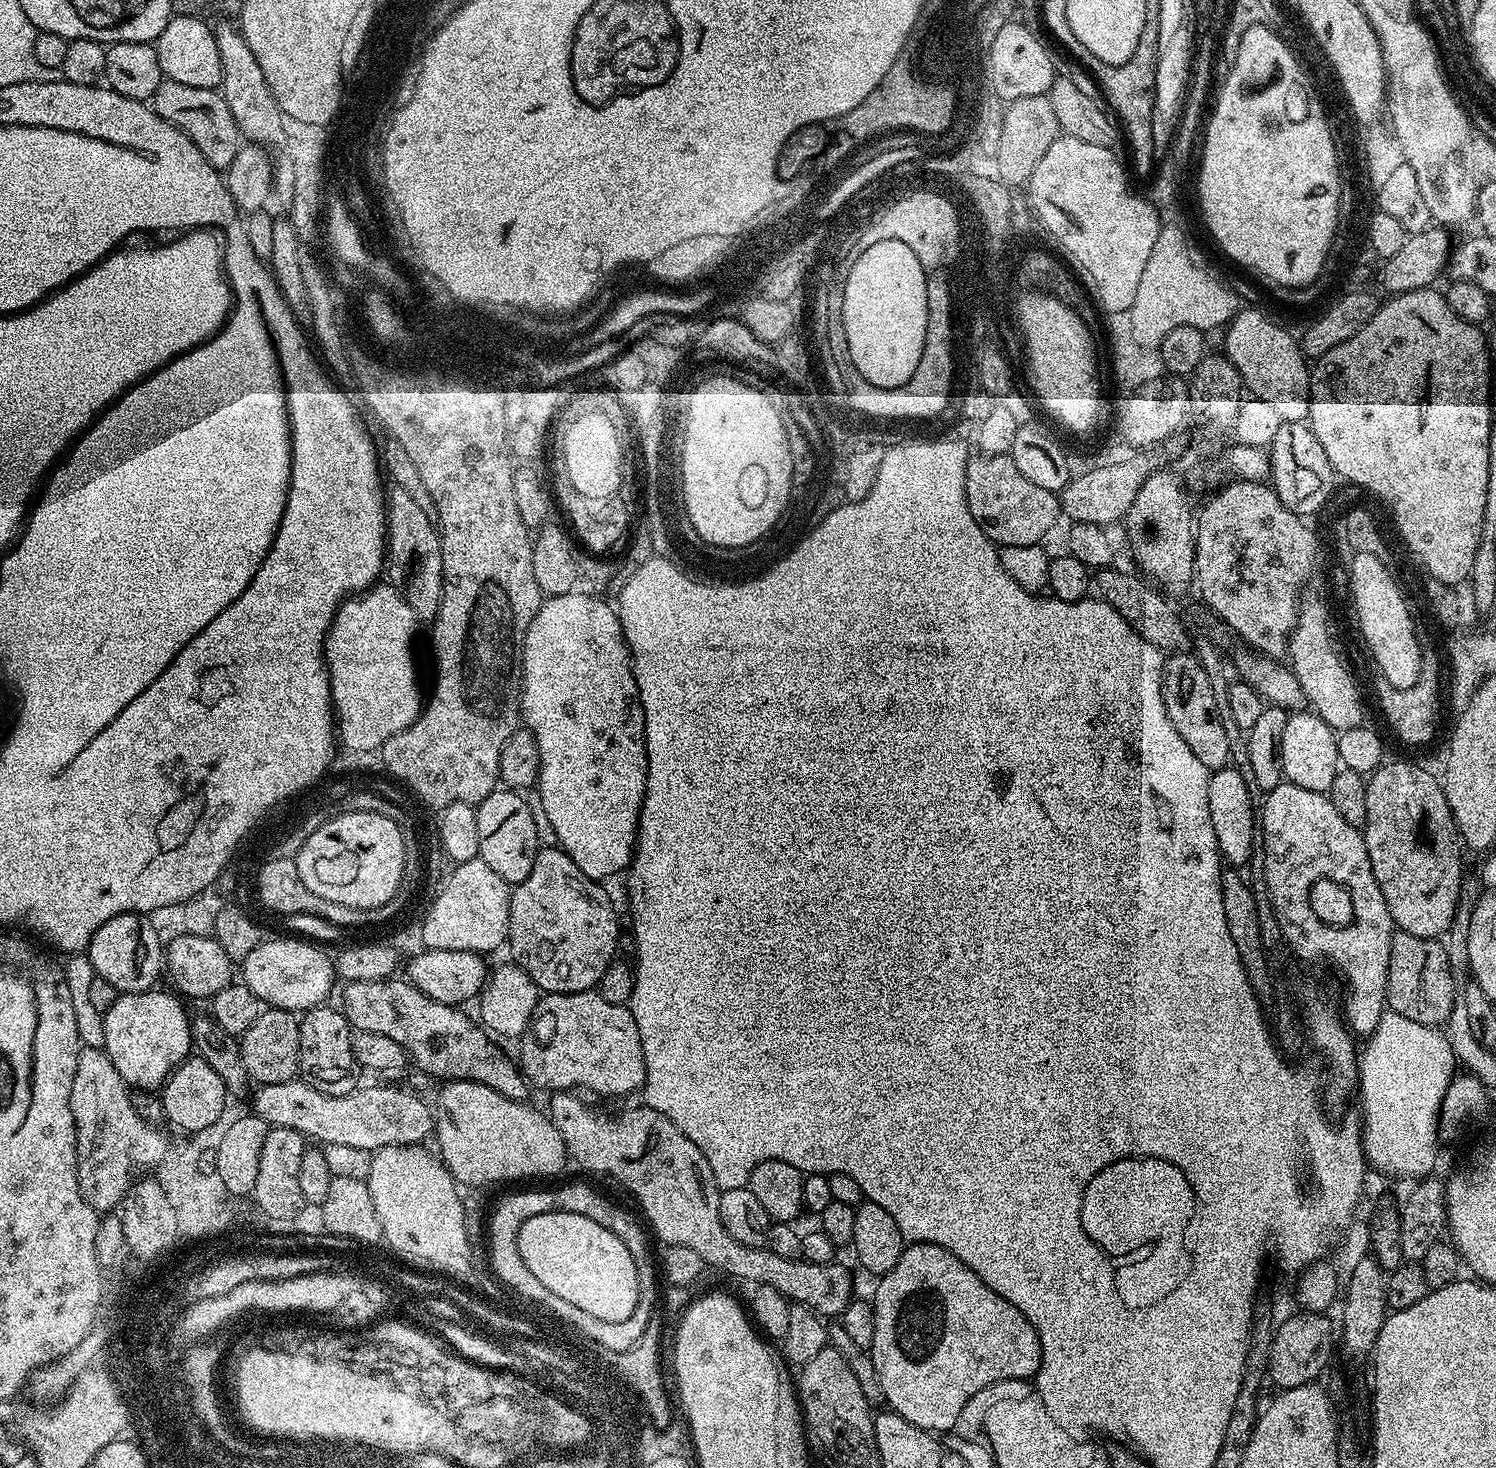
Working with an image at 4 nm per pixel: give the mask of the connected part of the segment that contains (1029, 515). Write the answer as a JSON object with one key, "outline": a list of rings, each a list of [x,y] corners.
{"outline":[[[974,454],[970,458],[968,480],[966,481],[966,502],[970,506],[970,514],[974,514],[974,522],[978,522],[978,526],[982,530],[982,534],[986,534],[986,538],[990,538],[992,543],[997,546],[1030,546],[1031,544],[1040,544],[1043,541],[1043,536],[1055,526],[1056,519],[1061,519],[1062,516],[1062,509],[1057,493],[1050,490],[1042,490],[1042,486],[1034,486],[1034,482],[1030,482],[1030,478],[1026,478],[1026,474],[1022,474],[1022,470],[1018,470],[1018,466],[1014,466],[1011,455],[1008,454],[1000,456]]]}

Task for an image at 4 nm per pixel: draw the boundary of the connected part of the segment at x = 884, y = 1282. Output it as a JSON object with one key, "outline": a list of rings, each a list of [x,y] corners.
{"outline":[[[909,1243],[898,1258],[894,1270],[890,1270],[886,1275],[879,1277],[877,1284],[880,1285],[877,1286],[876,1296],[874,1295],[872,1300],[874,1342],[870,1349],[870,1355],[874,1370],[877,1371],[877,1378],[880,1380],[884,1391],[883,1399],[886,1403],[888,1402],[887,1407],[891,1411],[897,1412],[902,1418],[906,1418],[906,1422],[933,1434],[951,1433],[966,1406],[966,1402],[970,1402],[970,1398],[974,1398],[974,1394],[978,1394],[986,1386],[997,1384],[1003,1380],[1028,1380],[1035,1377],[1036,1371],[1039,1370],[1040,1343],[1034,1326],[1030,1326],[1030,1322],[1024,1317],[1022,1310],[1018,1310],[1018,1306],[1006,1302],[1006,1298],[1002,1298],[994,1290],[990,1290],[990,1286],[986,1286],[986,1282],[982,1282],[982,1278],[978,1278],[978,1274],[974,1274],[974,1270],[970,1270],[970,1266],[966,1266],[958,1257],[950,1254],[950,1250],[946,1250],[937,1244]]]}

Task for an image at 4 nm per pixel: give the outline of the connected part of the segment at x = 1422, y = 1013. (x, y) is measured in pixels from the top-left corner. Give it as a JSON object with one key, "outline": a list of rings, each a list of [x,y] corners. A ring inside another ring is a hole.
{"outline":[[[1399,930],[1393,931],[1390,942],[1390,966],[1388,967],[1389,1009],[1413,1022],[1422,1022],[1431,1028],[1444,1026],[1452,1016],[1452,1007],[1458,1004],[1458,984],[1452,981],[1448,969],[1450,953],[1439,939],[1420,938]]]}

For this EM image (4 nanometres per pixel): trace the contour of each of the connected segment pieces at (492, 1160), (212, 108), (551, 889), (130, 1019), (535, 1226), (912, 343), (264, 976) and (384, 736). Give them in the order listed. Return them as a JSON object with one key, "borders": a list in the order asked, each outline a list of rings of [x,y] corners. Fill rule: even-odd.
{"borders":[[[[454,1080],[443,1086],[440,1109],[434,1112],[434,1140],[440,1143],[440,1159],[461,1185],[480,1190],[483,1184],[500,1184],[503,1180],[556,1176],[564,1163],[569,1163],[562,1134],[541,1109],[540,1113],[528,1102],[506,1098],[479,1080]]],[[[165,78],[158,90],[154,90],[150,107],[166,122],[185,132],[212,168],[231,168],[238,150],[242,147],[242,137],[240,127],[234,122],[234,114],[230,114],[230,106],[226,106],[223,95],[217,89],[182,86],[182,82]]],[[[544,846],[534,858],[530,874],[521,884],[511,889],[508,897],[508,939],[506,948],[512,951],[511,959],[530,974],[541,993],[590,992],[599,985],[602,974],[614,962],[616,939],[620,928],[616,925],[616,908],[608,897],[603,883],[591,880],[559,847]]],[[[153,990],[151,992],[129,992],[127,994],[117,995],[114,1006],[110,1006],[110,1010],[104,1013],[104,1046],[103,1049],[108,1053],[110,1062],[114,1062],[114,1070],[118,1070],[118,1074],[122,1074],[122,1078],[128,1083],[129,1089],[132,1090],[156,1090],[163,1085],[164,1081],[171,1076],[173,1070],[184,1060],[187,1060],[192,1047],[192,1025],[190,1023],[189,1013],[184,1013],[184,1008],[171,996],[168,992],[160,992],[161,990]]],[[[538,1214],[524,1221],[516,1238],[516,1245],[526,1271],[538,1282],[542,1282],[546,1290],[558,1294],[558,1298],[564,1298],[566,1305],[578,1306],[578,1310],[586,1310],[586,1314],[594,1314],[594,1318],[606,1322],[622,1322],[622,1318],[630,1318],[630,1314],[634,1314],[639,1294],[634,1260],[621,1238],[616,1237],[606,1226],[598,1226],[596,1220],[582,1214]]],[[[876,244],[876,248],[872,248],[872,252],[868,252],[868,256],[864,256],[864,260],[860,260],[860,264],[856,264],[856,272],[852,272],[852,280],[848,280],[848,304],[844,304],[844,316],[848,316],[848,340],[850,342],[847,347],[847,359],[852,360],[861,377],[868,380],[873,389],[903,389],[914,374],[914,370],[922,358],[922,350],[926,342],[926,313],[923,307],[923,299],[924,276],[920,276],[920,264],[916,264],[916,260],[912,260],[912,252],[908,252],[907,249]]],[[[261,939],[242,961],[242,983],[265,1005],[284,1008],[293,1014],[303,1014],[329,999],[327,996],[334,989],[334,981],[329,977],[333,961],[328,960],[324,953],[319,952],[321,949],[307,939],[286,939],[290,940]]],[[[376,582],[370,588],[345,599],[337,608],[335,616],[332,617],[332,626],[324,637],[324,663],[328,666],[328,681],[332,691],[332,706],[334,709],[334,724],[338,729],[338,738],[364,738],[364,742],[382,742],[388,741],[394,734],[406,730],[420,715],[422,707],[422,692],[416,685],[416,652],[412,647],[416,644],[416,625],[418,619],[416,613],[407,604],[399,587],[393,586],[388,582]]]]}

